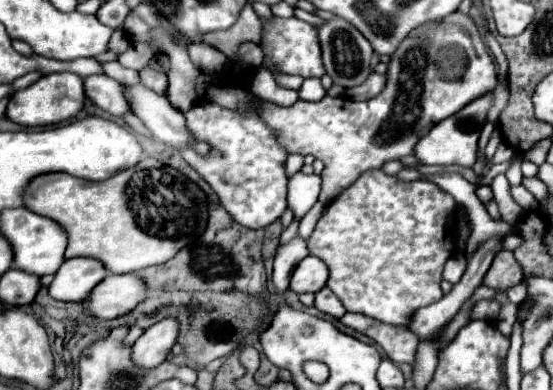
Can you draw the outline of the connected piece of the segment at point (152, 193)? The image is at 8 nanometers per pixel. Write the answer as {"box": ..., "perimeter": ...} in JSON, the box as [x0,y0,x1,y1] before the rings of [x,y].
{"box":[27,157,207,273],"perimeter":[[[147,157],[139,161],[135,167],[119,171],[117,175],[105,181],[85,181],[79,177],[71,177],[67,173],[51,173],[33,179],[27,187],[27,209],[37,211],[39,215],[51,217],[61,223],[69,233],[69,247],[65,257],[95,257],[105,261],[109,273],[137,273],[145,267],[165,263],[173,259],[183,247],[191,245],[205,233],[207,225],[207,195],[205,191],[193,183],[191,179],[183,177],[177,169]]]}

